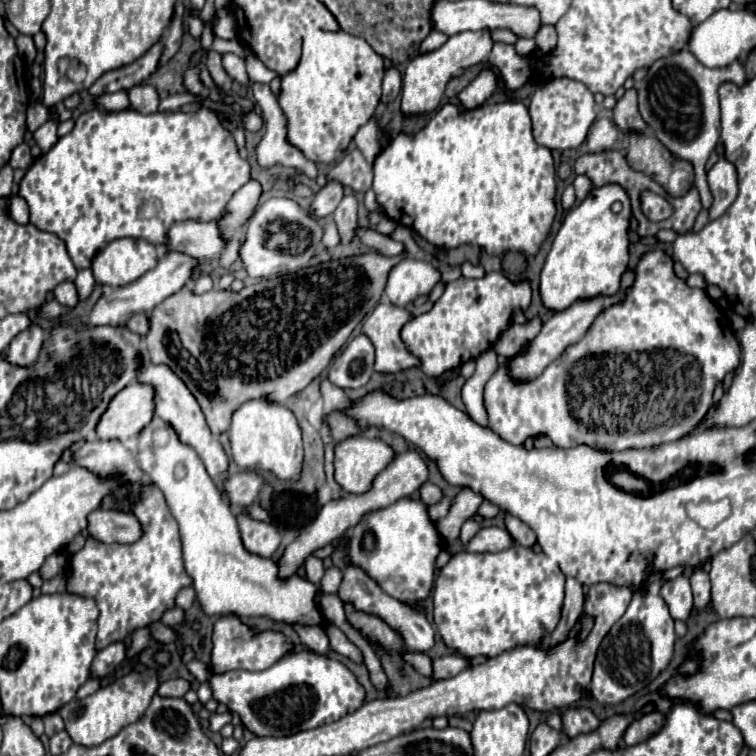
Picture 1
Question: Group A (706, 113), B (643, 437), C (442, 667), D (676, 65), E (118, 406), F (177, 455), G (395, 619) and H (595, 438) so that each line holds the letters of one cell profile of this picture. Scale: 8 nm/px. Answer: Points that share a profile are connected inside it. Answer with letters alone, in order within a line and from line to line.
A D
B H
C
E
F
G

